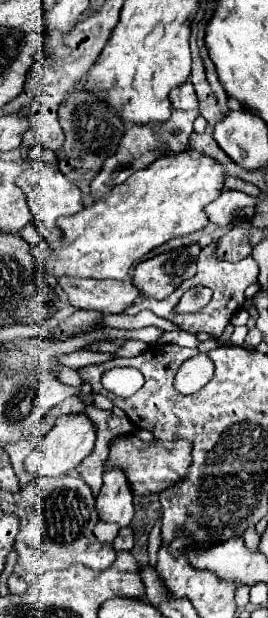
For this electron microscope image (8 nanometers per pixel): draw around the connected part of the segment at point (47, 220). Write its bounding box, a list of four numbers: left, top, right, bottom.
[16,162,84,248]

